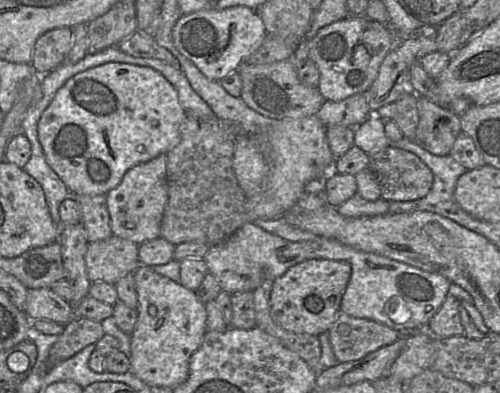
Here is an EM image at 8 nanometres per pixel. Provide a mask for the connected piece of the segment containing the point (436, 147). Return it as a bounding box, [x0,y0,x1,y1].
[414,97,462,155]

